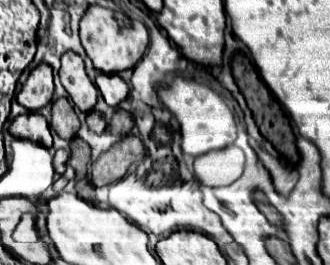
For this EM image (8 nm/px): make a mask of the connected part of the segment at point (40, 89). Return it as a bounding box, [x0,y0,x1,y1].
[16,63,54,111]

